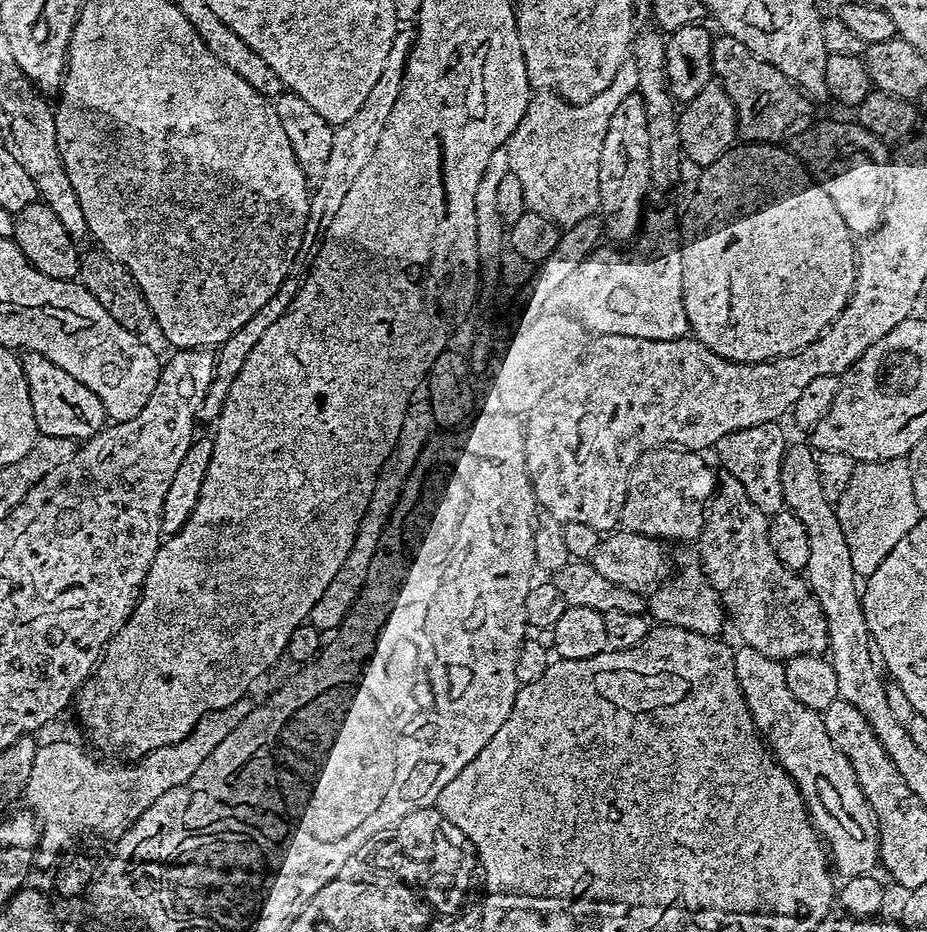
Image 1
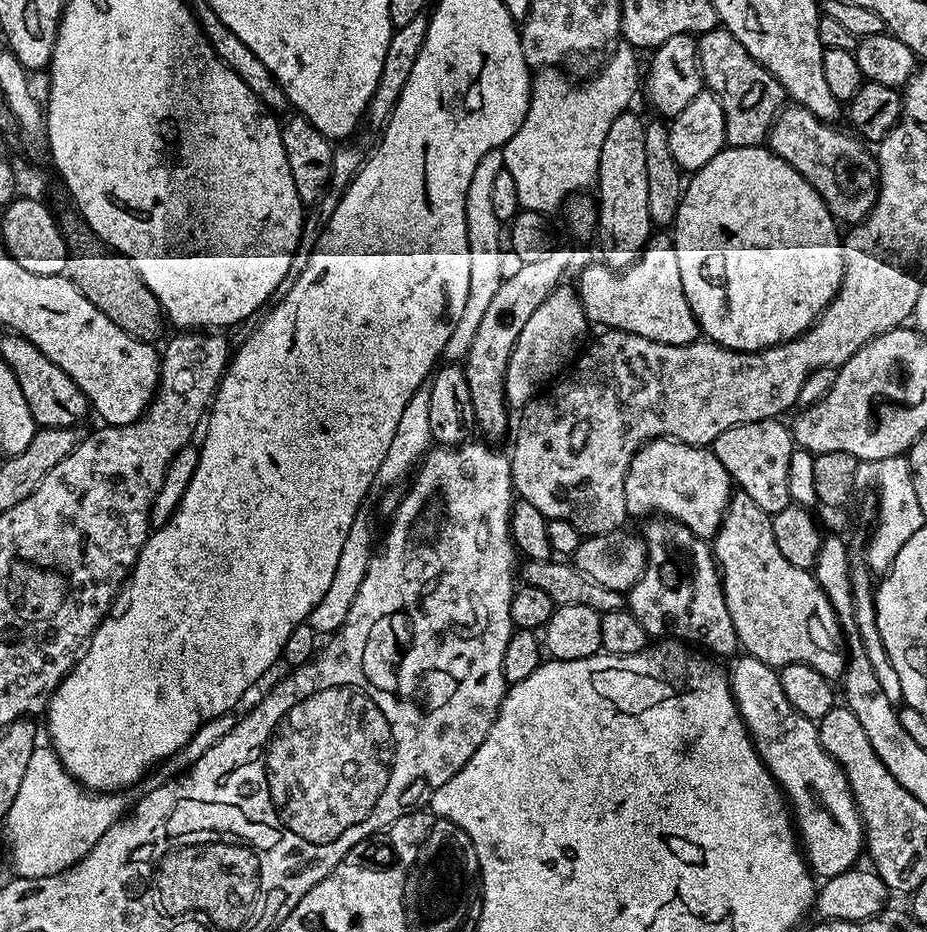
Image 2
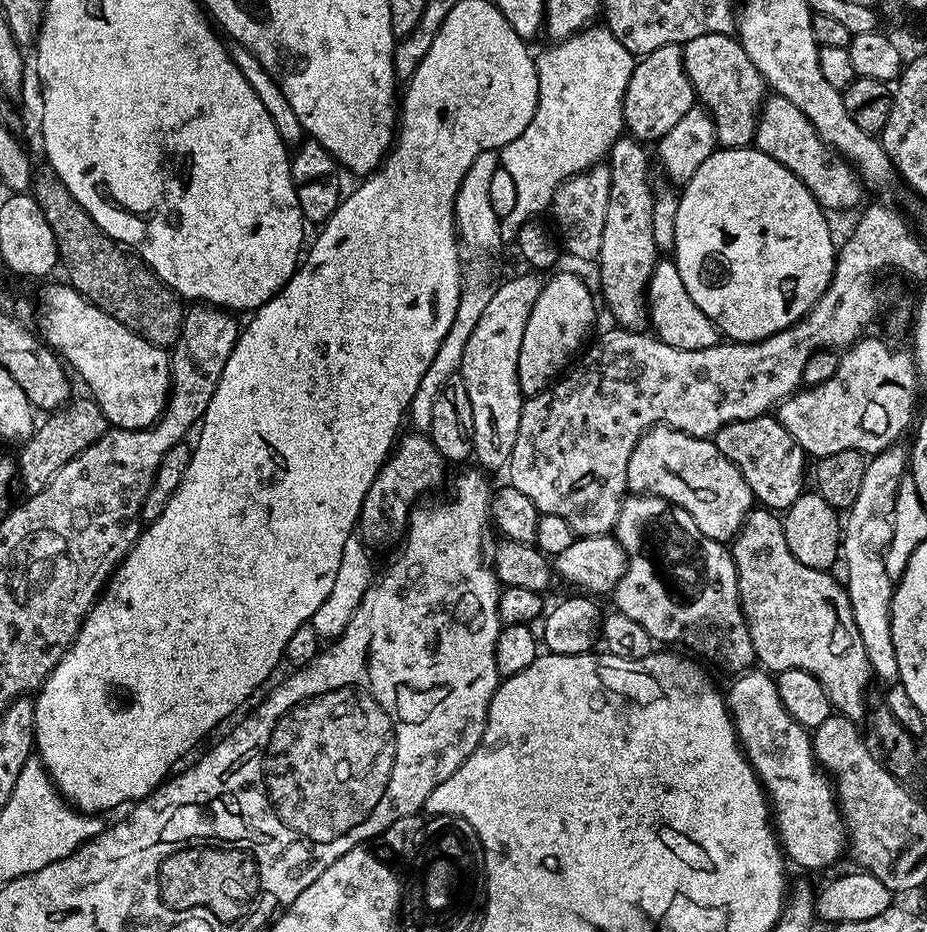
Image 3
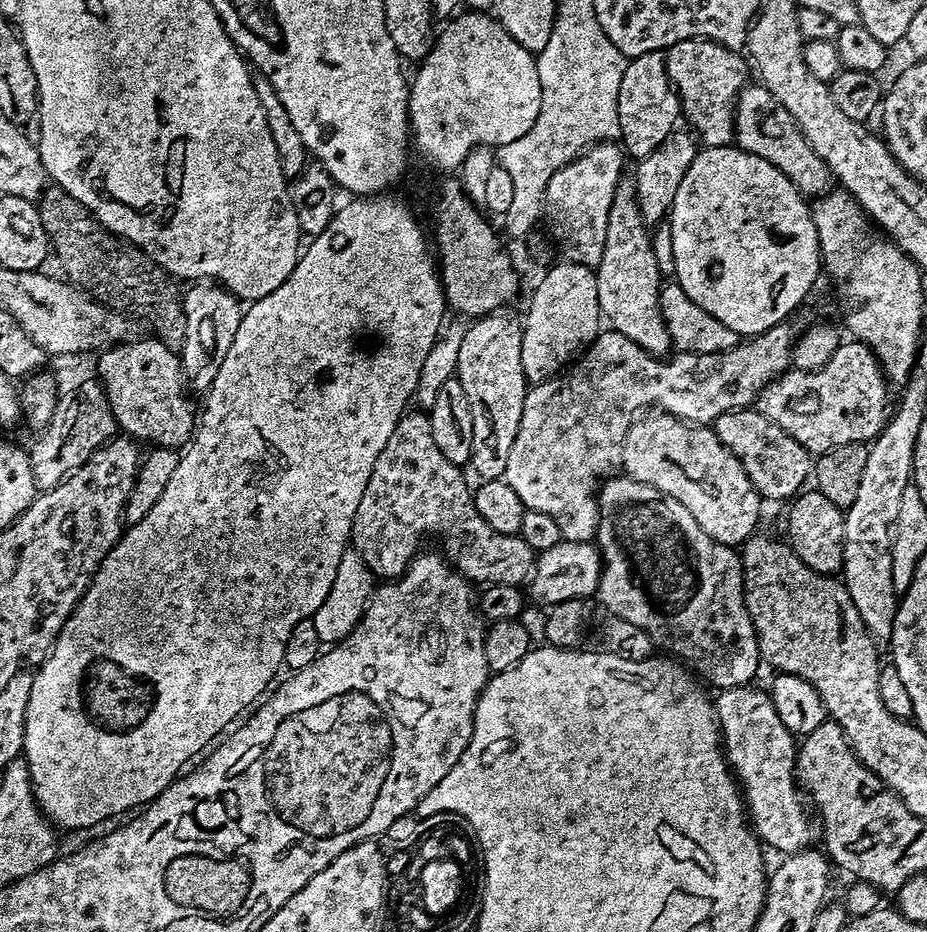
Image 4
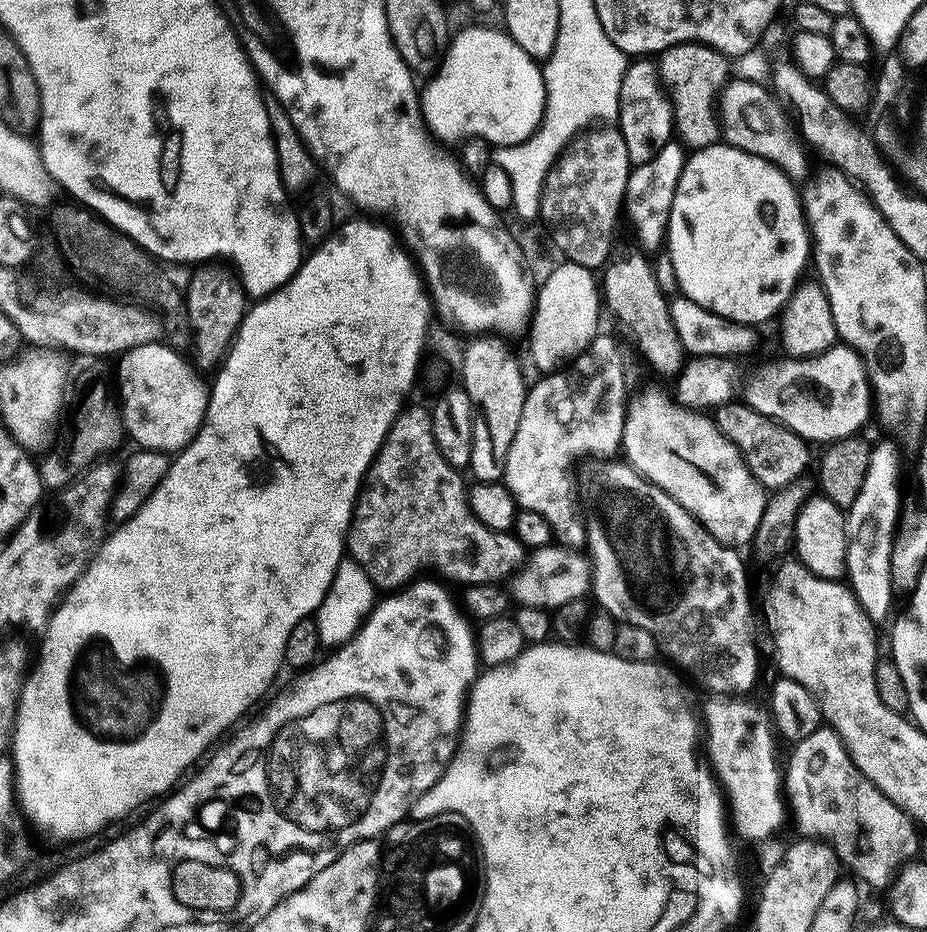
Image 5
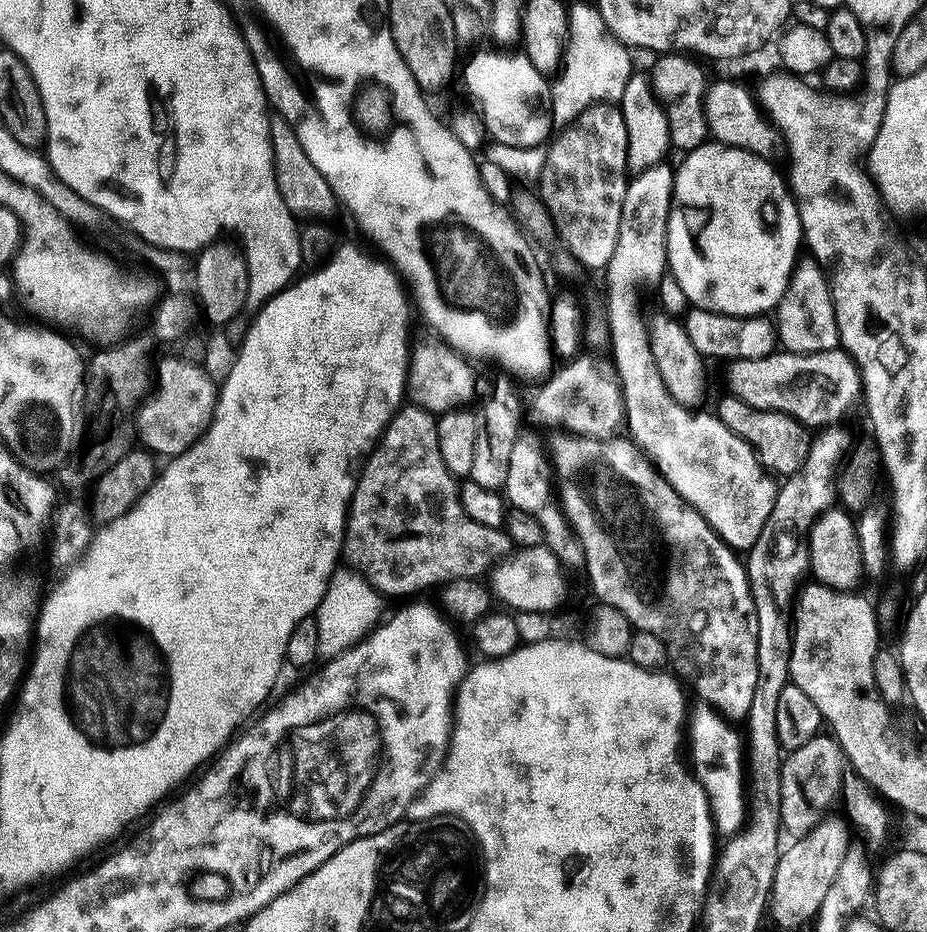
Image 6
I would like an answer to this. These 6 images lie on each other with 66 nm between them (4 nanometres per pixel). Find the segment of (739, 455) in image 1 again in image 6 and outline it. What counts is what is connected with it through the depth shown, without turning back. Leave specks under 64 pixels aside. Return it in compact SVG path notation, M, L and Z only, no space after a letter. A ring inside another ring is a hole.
M724 394L724 397L717 402L716 408L714 407L714 414L727 428L734 430L734 434L741 436L756 451L756 455L760 458L760 465L777 477L791 476L800 467L805 453L808 452L809 441L806 436L804 440L805 425L794 417L786 415L785 412L755 408L742 402L742 398Z

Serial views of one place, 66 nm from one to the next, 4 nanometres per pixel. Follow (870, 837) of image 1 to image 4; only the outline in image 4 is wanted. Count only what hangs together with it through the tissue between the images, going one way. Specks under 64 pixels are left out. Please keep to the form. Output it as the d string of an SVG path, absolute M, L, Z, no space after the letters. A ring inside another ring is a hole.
M756 687L726 688L717 695L720 697L715 697L722 747L728 767L742 789L746 812L757 837L765 845L787 854L803 852L815 836L817 839L818 832L814 824L812 829L804 813L805 801L796 778L798 740L786 726L782 726L771 695Z

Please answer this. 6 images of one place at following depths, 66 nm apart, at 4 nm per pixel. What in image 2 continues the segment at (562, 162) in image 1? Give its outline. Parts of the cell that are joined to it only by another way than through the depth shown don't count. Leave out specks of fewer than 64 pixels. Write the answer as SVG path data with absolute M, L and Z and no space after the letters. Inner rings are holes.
M620 42L611 52L612 57L605 62L604 69L581 88L571 84L559 67L539 69L531 77L532 97L528 100L526 118L502 149L505 169L510 178L514 178L514 186L518 186L521 209L552 214L569 198L597 183L606 133L618 114L629 111L631 104L628 103L636 92L638 96L642 84L642 64L636 61L637 49Z

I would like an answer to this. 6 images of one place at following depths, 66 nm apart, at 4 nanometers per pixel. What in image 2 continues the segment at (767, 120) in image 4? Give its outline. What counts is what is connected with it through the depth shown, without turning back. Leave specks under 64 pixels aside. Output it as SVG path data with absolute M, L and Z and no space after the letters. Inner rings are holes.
M785 106L768 131L767 147L782 162L794 166L824 200L830 214L841 225L860 223L876 205L878 169L875 155L867 152L865 141L847 131L835 132L831 123L819 120L810 110Z

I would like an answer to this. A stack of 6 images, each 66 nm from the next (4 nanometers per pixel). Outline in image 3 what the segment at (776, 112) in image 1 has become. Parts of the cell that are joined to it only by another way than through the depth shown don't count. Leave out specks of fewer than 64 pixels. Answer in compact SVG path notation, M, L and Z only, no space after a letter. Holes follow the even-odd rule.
M702 34L699 38L690 38L690 42L686 42L682 47L684 69L696 92L697 101L712 115L717 145L720 148L749 147L756 137L756 122L760 115L760 106L766 99L766 85L758 66L750 62L739 39L732 34Z

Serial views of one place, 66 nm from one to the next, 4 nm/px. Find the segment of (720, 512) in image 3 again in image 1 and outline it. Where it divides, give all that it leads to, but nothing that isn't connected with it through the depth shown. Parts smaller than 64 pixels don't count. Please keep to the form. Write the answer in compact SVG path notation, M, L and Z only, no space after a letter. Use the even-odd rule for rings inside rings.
M676 446L653 448L632 468L628 475L628 489L620 524L627 531L651 536L661 542L692 540L704 528L706 505L714 495L718 483L708 464L696 450L681 450Z

